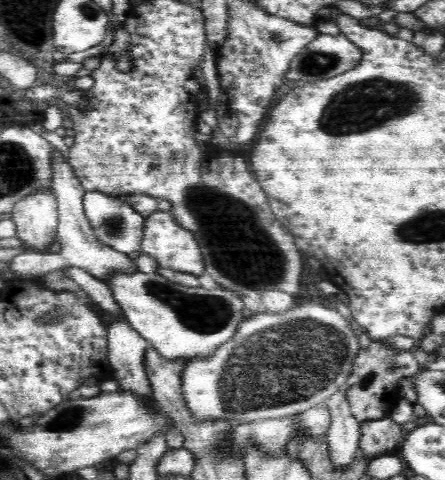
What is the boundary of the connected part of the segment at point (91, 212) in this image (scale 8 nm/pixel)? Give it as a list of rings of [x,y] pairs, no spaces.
[[[86,191],[83,196],[84,213],[90,221],[96,237],[105,246],[110,246],[119,252],[130,254],[141,252],[141,243],[144,236],[145,218],[138,214],[127,201],[118,200],[115,196],[99,191]]]

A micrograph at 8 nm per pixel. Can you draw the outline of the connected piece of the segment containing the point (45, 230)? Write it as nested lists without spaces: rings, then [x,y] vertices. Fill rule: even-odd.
[[[47,189],[19,200],[11,210],[16,225],[16,238],[22,240],[28,252],[46,254],[57,240],[57,198]]]

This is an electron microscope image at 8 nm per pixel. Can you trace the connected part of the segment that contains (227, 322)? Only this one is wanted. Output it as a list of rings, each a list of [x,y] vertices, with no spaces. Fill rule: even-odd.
[[[134,272],[134,274],[116,274],[111,280],[104,280],[106,286],[112,289],[112,295],[116,303],[120,305],[122,313],[127,318],[131,327],[151,342],[154,347],[166,360],[176,360],[183,358],[194,360],[194,358],[208,358],[216,352],[216,348],[222,343],[232,340],[232,336],[238,330],[238,324],[242,318],[246,318],[246,307],[239,295],[231,290],[203,287],[187,287],[166,280],[157,272],[144,274]]]

